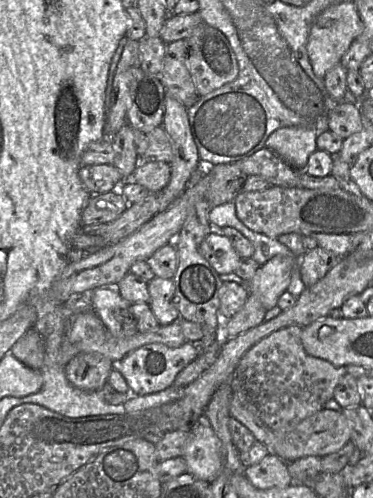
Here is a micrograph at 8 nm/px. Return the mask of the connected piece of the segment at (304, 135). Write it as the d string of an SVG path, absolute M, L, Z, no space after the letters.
M282 127L270 134L265 147L297 170L304 171L309 156L317 150L317 133L306 127Z

